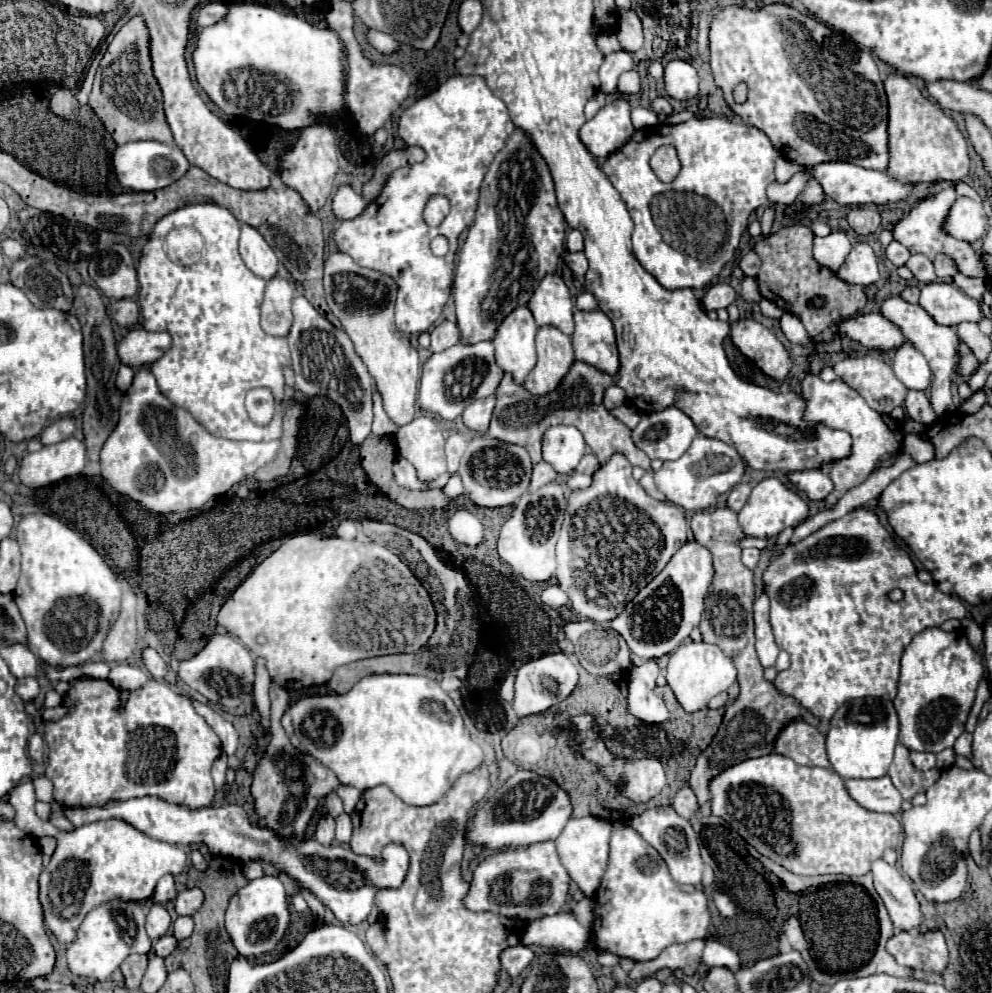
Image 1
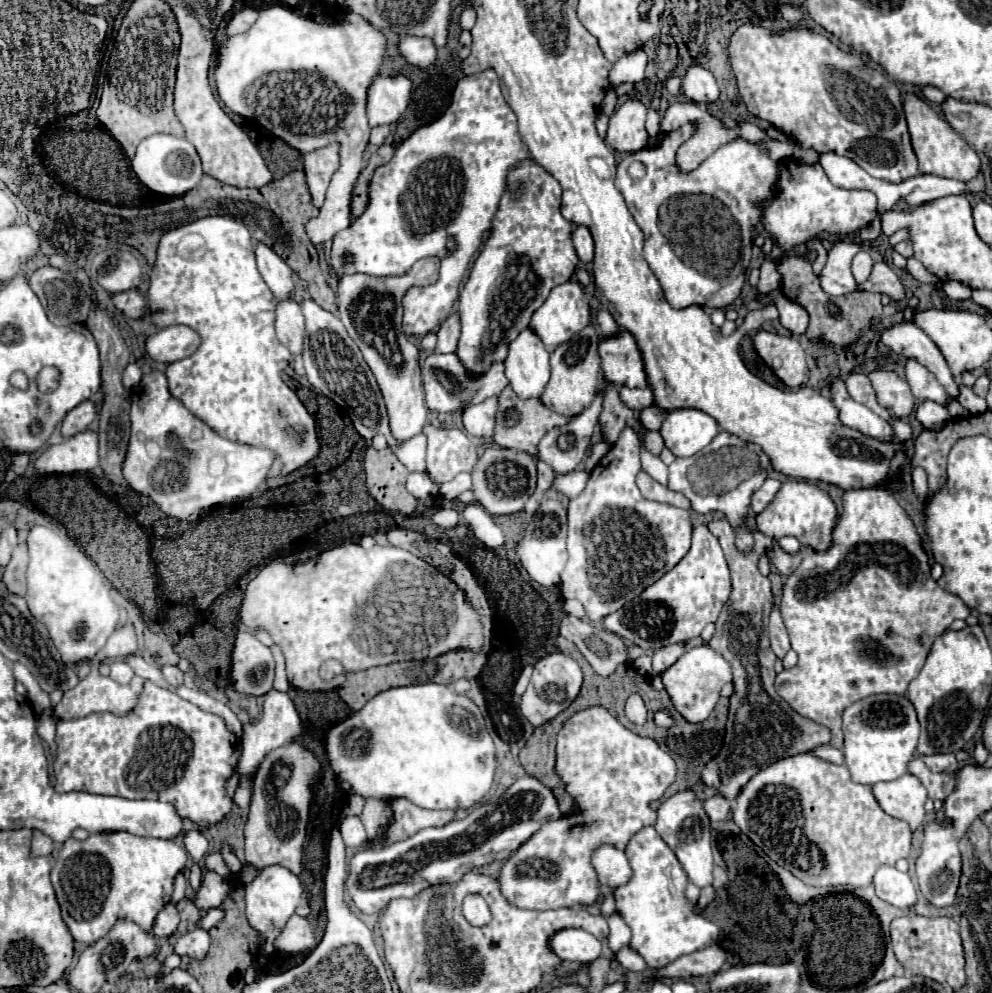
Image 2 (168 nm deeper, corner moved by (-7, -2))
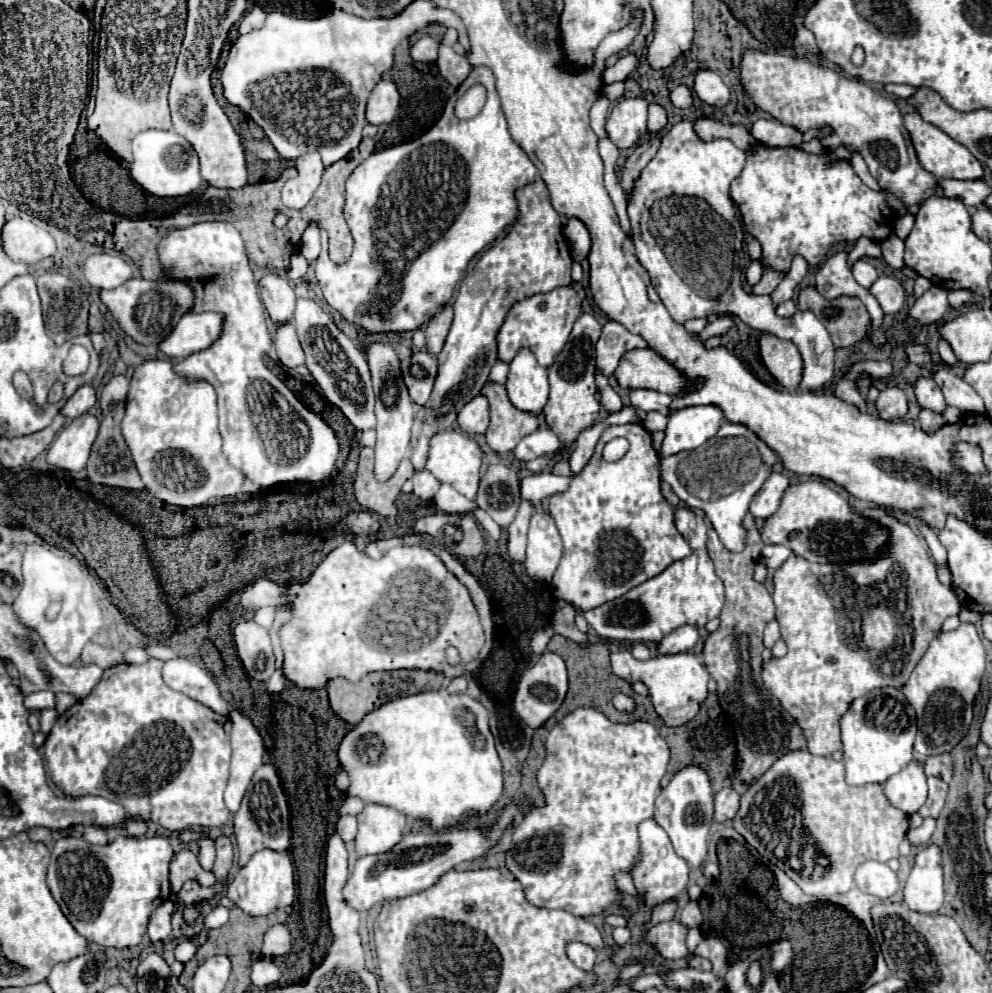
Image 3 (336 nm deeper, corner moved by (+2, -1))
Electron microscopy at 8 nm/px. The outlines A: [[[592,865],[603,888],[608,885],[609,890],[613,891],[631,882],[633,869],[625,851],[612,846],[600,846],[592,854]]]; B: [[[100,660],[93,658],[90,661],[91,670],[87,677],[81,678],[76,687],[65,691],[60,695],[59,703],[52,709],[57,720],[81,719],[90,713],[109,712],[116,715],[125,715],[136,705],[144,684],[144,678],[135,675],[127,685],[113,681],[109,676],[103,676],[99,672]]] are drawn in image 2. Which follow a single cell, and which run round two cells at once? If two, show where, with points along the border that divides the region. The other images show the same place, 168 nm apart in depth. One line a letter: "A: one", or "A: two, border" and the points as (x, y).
A: one
B: one

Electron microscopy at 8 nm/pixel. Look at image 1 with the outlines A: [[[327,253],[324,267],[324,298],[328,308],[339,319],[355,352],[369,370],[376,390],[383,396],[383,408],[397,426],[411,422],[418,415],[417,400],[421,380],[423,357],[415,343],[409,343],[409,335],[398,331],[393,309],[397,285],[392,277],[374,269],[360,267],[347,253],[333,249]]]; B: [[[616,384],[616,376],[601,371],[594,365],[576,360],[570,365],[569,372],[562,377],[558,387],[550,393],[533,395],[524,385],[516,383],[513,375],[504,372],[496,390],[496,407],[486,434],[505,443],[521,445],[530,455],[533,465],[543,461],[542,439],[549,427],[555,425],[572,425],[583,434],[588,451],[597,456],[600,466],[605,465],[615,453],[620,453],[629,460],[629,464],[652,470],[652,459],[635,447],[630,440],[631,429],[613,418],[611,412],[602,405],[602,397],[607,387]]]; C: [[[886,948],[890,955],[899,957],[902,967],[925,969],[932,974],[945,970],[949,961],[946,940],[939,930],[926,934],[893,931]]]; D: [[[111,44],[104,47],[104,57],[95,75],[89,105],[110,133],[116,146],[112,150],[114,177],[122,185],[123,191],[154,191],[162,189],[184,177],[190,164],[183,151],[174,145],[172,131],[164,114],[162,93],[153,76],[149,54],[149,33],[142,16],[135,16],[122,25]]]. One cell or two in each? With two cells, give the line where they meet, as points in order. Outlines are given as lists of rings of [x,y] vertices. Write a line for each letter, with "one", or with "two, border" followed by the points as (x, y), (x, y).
A: one
B: one
C: one
D: two, border (173, 144), (148, 139), (129, 141), (116, 145)

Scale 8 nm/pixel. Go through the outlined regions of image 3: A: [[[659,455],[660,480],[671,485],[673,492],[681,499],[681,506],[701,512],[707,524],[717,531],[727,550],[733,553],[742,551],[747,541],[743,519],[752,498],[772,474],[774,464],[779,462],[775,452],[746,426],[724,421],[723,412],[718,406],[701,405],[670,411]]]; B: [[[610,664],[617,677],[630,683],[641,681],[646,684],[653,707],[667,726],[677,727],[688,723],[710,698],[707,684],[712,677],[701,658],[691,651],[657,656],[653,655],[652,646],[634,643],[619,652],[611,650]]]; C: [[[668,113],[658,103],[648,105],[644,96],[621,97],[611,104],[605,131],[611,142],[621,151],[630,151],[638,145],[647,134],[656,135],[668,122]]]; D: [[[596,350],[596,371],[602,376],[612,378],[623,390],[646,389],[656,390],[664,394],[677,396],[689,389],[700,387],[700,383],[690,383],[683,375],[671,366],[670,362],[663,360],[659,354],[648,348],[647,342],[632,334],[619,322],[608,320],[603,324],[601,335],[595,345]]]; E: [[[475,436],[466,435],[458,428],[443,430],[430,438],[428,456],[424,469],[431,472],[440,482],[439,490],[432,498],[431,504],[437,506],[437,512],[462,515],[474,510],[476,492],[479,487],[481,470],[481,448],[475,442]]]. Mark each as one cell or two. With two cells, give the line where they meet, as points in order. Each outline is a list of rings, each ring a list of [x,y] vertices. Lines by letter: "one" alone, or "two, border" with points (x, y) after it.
A: two, border (724, 421), (703, 445), (695, 449), (682, 450), (660, 457)
B: two, border (629, 647), (630, 653), (640, 660), (645, 660), (653, 655)
C: two, border (648, 105), (645, 123), (648, 133)
D: two, border (647, 348), (629, 349), (618, 361), (612, 371), (612, 377)
E: two, border (440, 483), (447, 482), (467, 498), (473, 500)

